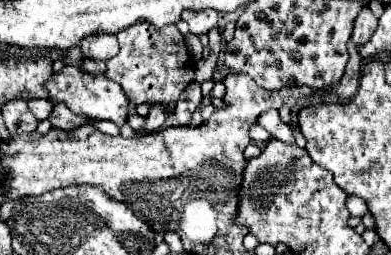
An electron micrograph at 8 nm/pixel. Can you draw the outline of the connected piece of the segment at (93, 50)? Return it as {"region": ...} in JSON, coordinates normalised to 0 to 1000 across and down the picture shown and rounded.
{"region":[[[243,133],[243,149],[223,149],[223,165],[207,165],[207,204],[217,227],[274,243],[304,204],[299,141],[294,133]]]}

